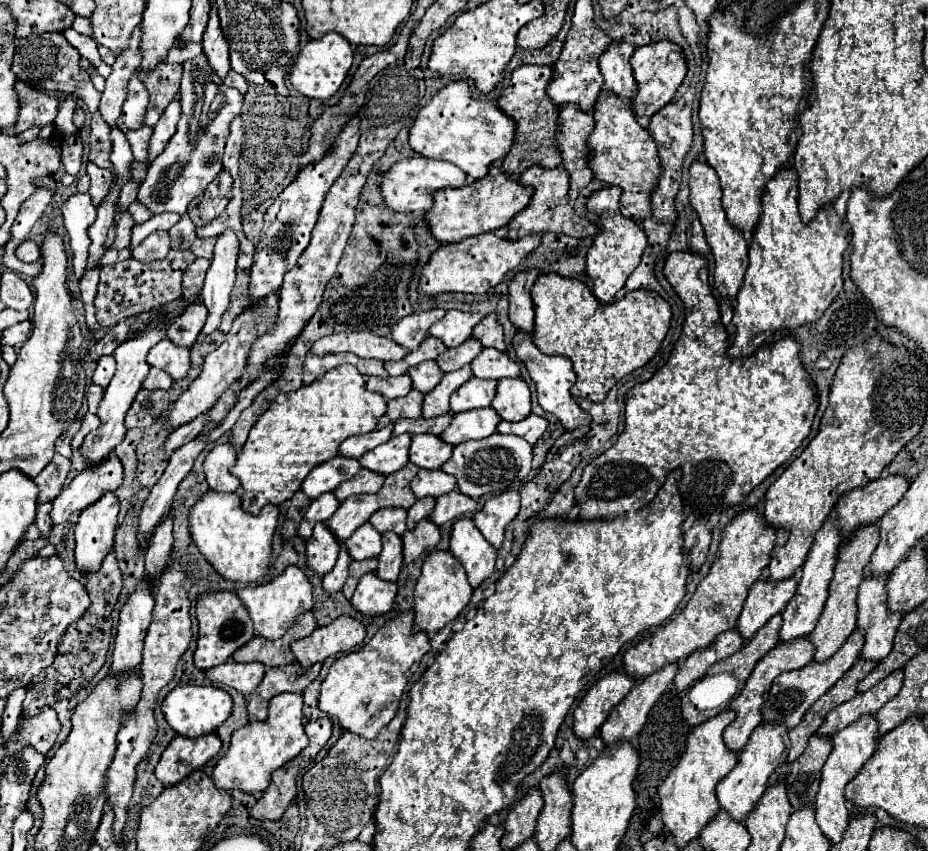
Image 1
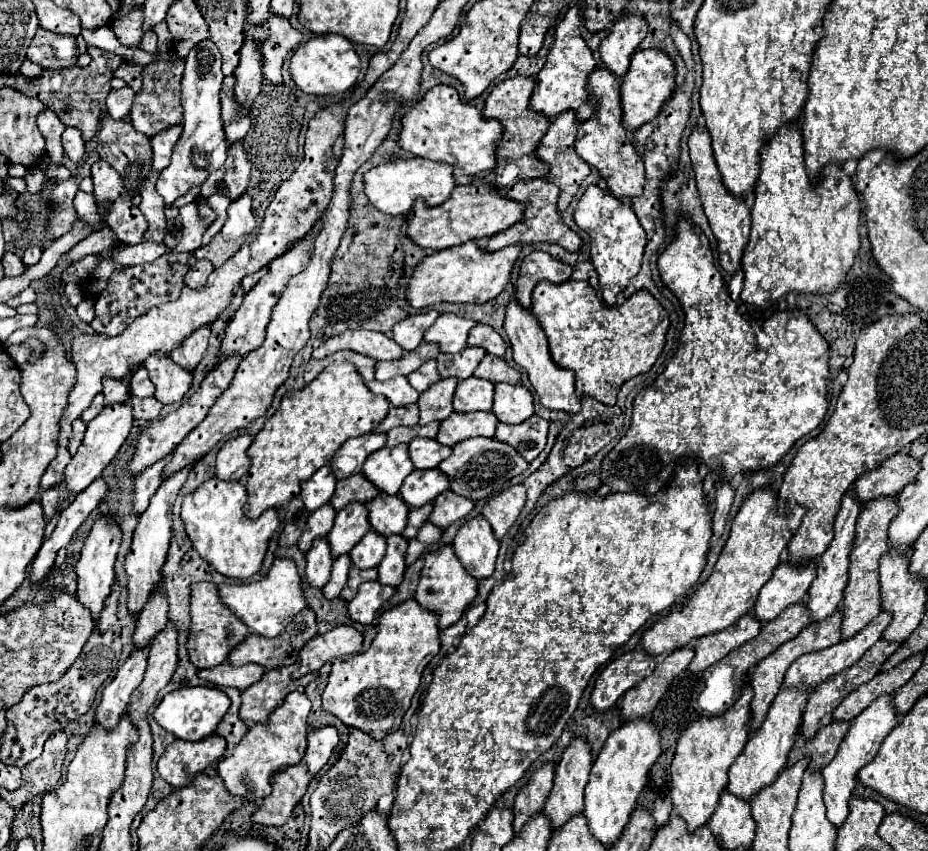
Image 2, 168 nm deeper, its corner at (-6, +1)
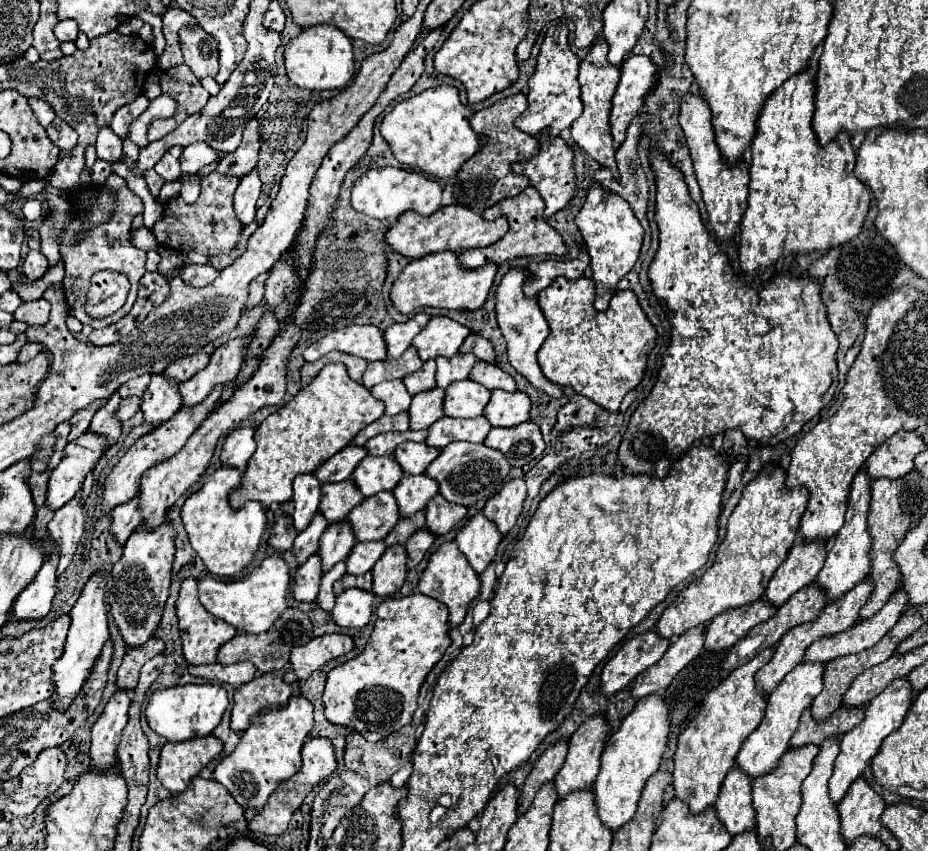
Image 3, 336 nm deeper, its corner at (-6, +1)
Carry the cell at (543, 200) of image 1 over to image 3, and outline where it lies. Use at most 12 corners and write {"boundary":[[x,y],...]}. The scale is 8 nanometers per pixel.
{"boundary":[[535,187],[485,209],[507,217],[497,243],[459,253],[463,267],[527,255],[569,255],[559,231],[543,219]]}

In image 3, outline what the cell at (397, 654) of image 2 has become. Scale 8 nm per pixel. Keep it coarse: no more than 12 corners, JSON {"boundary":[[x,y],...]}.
{"boundary":[[387,599],[329,671],[331,723],[379,741],[411,723],[449,639],[447,607]]}

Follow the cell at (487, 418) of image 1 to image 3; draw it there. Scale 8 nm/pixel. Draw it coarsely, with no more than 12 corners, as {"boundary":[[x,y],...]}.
{"boundary":[[441,417],[429,427],[427,445],[483,443],[491,423]]}

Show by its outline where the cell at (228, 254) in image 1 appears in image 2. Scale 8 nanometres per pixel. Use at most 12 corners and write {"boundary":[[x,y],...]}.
{"boundary":[[251,197],[231,201],[221,229],[225,239],[245,239],[255,229]]}

